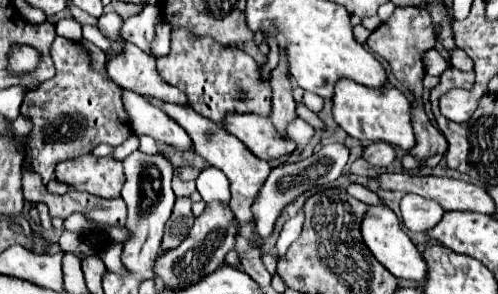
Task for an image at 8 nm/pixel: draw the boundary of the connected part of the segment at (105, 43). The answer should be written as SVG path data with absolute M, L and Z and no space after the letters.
M84 27L84 39L92 41L94 45L98 45L102 51L112 51L116 53L120 49L120 45L116 41L108 41L96 27Z

